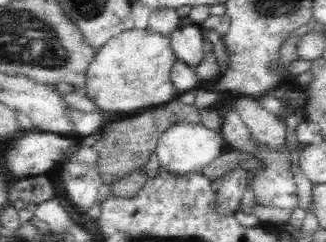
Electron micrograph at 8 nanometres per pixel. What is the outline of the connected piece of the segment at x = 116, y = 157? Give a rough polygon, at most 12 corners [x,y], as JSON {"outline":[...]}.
{"outline":[[176,98],[96,133],[103,183],[145,169],[161,133],[200,111]]}

